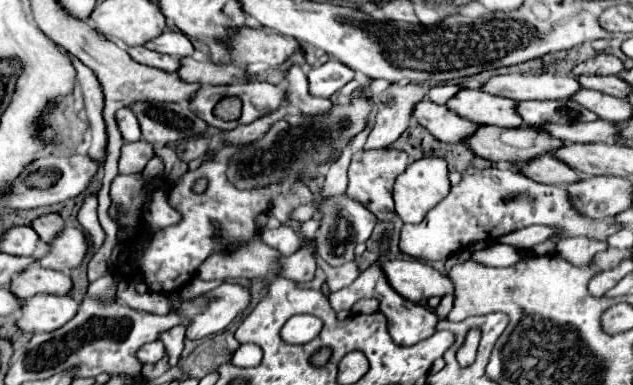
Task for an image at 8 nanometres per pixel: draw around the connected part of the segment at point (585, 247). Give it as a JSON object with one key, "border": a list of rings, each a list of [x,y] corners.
{"border":[[[572,237],[560,240],[556,244],[556,254],[572,264],[578,266],[588,265],[593,257],[607,248],[607,242],[596,242],[586,237]]]}

